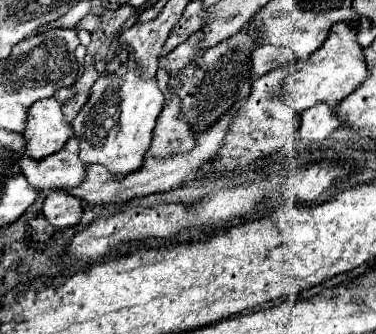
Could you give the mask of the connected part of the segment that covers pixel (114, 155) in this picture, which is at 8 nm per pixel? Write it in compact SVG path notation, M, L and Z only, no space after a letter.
M137 69L117 77L101 75L89 95L89 101L73 121L73 131L79 137L79 157L85 165L99 163L109 169L111 177L123 179L125 175L141 169L143 155L151 145L157 115L163 109L163 93L157 79L137 75Z

